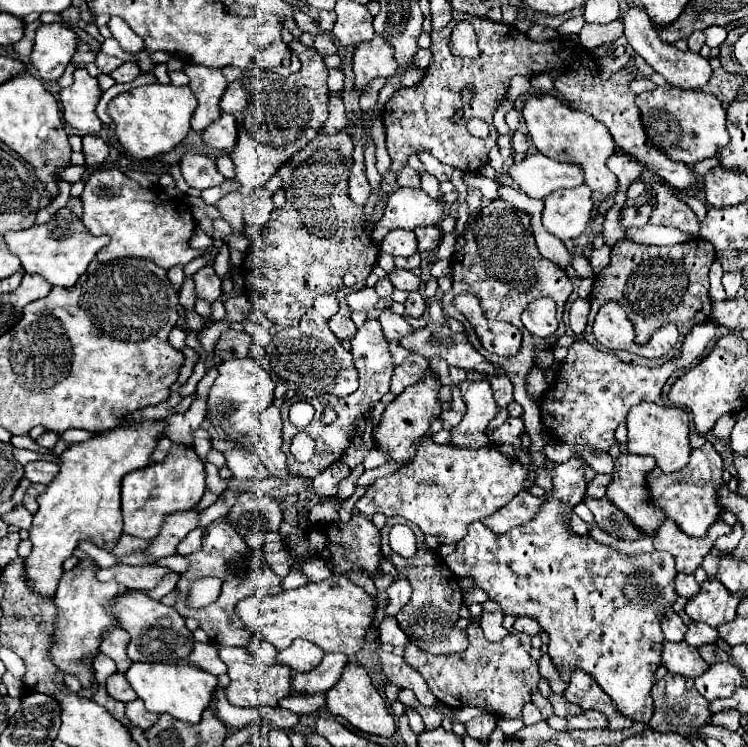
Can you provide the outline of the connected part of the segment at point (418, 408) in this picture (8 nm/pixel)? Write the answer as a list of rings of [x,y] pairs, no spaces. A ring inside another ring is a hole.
[[[431,373],[427,375],[427,379],[423,379],[423,383],[415,383],[415,387],[407,387],[403,395],[397,395],[387,405],[381,417],[381,423],[373,431],[373,439],[377,443],[377,449],[383,449],[389,453],[389,461],[409,463],[411,459],[415,459],[421,439],[429,433],[431,423],[441,415],[441,403],[439,403],[437,391],[439,391],[439,381]]]

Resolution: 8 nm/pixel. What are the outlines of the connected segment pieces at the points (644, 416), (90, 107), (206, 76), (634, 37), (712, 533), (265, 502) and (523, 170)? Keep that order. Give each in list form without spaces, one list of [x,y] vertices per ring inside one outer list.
[[[643,401],[631,407],[627,415],[627,439],[629,439],[629,453],[635,455],[651,455],[657,461],[657,467],[665,473],[679,471],[687,465],[691,447],[689,447],[689,419],[687,411],[669,405],[657,405],[651,401]]]
[[[75,69],[73,79],[73,85],[61,89],[59,93],[63,117],[81,135],[95,135],[101,129],[101,121],[95,113],[95,105],[101,97],[97,79],[93,79],[87,69]]]
[[[189,63],[183,71],[189,77],[189,87],[199,101],[191,119],[191,129],[201,133],[221,115],[219,99],[227,87],[227,77],[221,73],[221,69],[205,67],[199,63]]]
[[[631,7],[623,13],[623,25],[625,25],[625,37],[629,41],[629,45],[633,47],[633,51],[637,55],[641,55],[647,65],[651,65],[651,69],[659,75],[663,75],[667,79],[667,83],[671,85],[679,85],[679,87],[689,87],[689,89],[701,89],[707,85],[707,81],[711,79],[711,65],[707,59],[703,59],[699,53],[693,51],[679,51],[675,45],[667,45],[659,39],[655,27],[651,27],[649,15],[639,9],[639,7]]]
[[[665,519],[663,525],[655,531],[653,543],[655,543],[657,551],[667,551],[675,557],[677,571],[695,573],[695,569],[701,565],[703,557],[713,547],[713,541],[727,533],[731,533],[731,527],[723,521],[717,521],[709,527],[705,537],[693,539],[693,537],[683,535],[683,531],[679,531],[679,527],[675,527],[675,523],[671,523],[671,519]]]
[[[251,491],[239,495],[237,503],[227,513],[227,519],[231,521],[233,529],[243,537],[277,531],[279,525],[283,523],[277,499],[273,499],[267,493],[259,495]]]
[[[541,153],[507,167],[513,181],[533,199],[545,199],[557,189],[571,189],[583,185],[583,169],[579,163],[555,161]]]

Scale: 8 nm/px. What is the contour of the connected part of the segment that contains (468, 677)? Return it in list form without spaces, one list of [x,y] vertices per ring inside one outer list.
[[[471,623],[467,627],[469,647],[463,653],[451,655],[433,655],[421,651],[417,645],[409,643],[405,647],[405,661],[415,667],[423,679],[427,681],[429,691],[447,707],[479,707],[497,717],[515,719],[521,717],[523,705],[531,703],[531,695],[539,691],[539,683],[543,675],[539,673],[537,661],[529,655],[531,637],[525,633],[507,635],[499,643],[491,643],[485,639],[479,623]]]

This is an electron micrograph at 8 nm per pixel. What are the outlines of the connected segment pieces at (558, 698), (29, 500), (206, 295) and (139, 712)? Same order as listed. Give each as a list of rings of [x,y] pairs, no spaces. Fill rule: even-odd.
[[[553,695],[551,697],[551,705],[553,705],[553,711],[555,715],[559,717],[567,717],[567,715],[579,715],[579,711],[583,713],[583,709],[579,705],[573,705],[569,703],[563,695]]]
[[[31,485],[25,493],[25,499],[23,499],[23,507],[29,511],[29,513],[37,513],[37,495],[41,495],[47,487],[45,485]]]
[[[207,265],[207,267],[199,269],[193,275],[193,281],[195,281],[197,297],[207,299],[209,303],[213,303],[215,299],[219,299],[219,295],[221,295],[221,279],[215,275],[213,265]]]
[[[135,699],[135,701],[127,703],[127,705],[125,705],[125,713],[127,713],[129,721],[131,721],[133,725],[141,727],[141,729],[153,727],[153,725],[157,723],[157,719],[159,719],[157,713],[151,713],[151,711],[147,711],[147,709],[143,707],[143,701],[141,701],[141,699]]]

